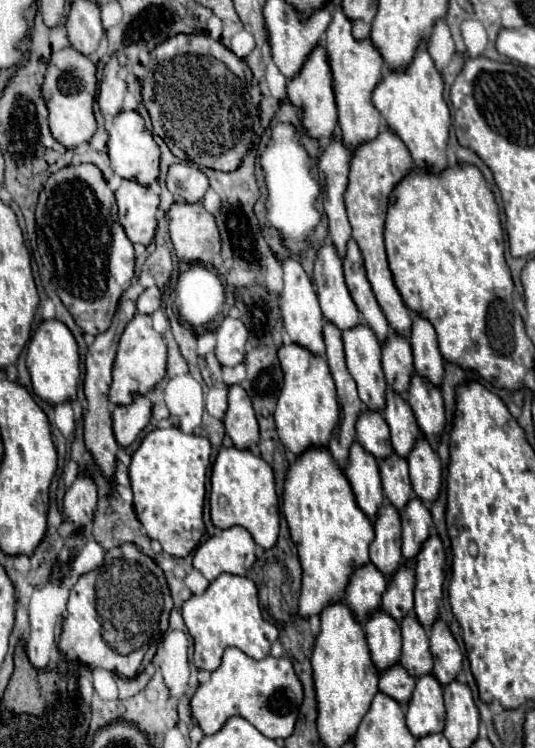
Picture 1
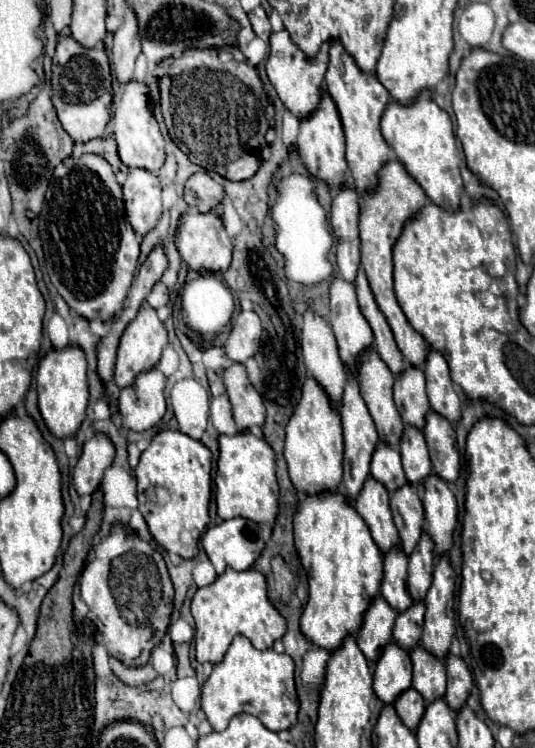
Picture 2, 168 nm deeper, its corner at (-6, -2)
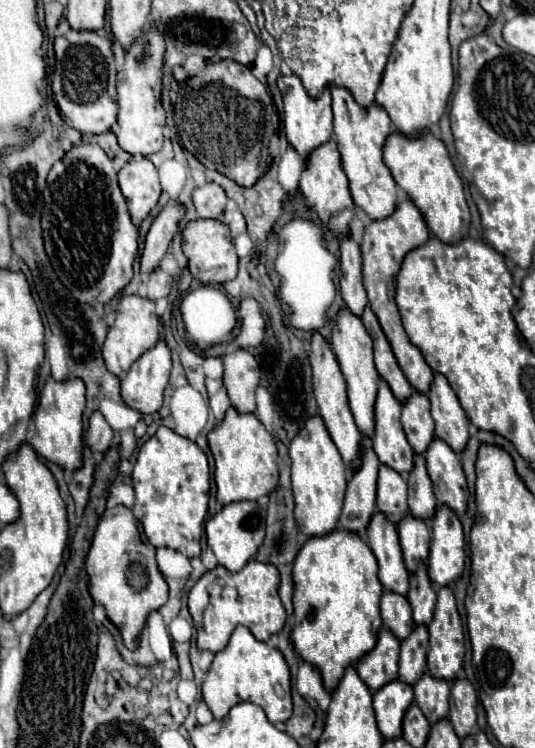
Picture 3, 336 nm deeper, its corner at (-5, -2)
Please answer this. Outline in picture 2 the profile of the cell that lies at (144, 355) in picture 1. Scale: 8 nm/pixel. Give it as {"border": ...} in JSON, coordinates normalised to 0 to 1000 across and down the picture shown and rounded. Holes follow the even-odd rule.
{"border":[[[269,405],[258,416],[258,424],[228,445],[228,453],[224,453],[224,461],[221,461],[217,496],[213,496],[217,515],[224,520],[243,517],[247,507],[254,507],[254,501],[262,496],[277,496],[277,493],[292,491],[299,485],[299,477],[303,477],[303,469],[310,467],[310,461],[314,461],[314,448],[310,448],[307,432],[295,426],[292,416],[284,410],[277,410],[277,405]]]}

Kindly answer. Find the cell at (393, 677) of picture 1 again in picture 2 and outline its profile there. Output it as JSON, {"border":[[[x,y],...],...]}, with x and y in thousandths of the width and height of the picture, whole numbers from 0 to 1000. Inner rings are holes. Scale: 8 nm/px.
{"border":[[[759,921],[751,924],[740,937],[736,937],[736,945],[740,945],[740,953],[748,956],[751,967],[763,972],[763,975],[778,975],[781,972],[781,964],[789,961],[793,956],[793,934],[785,934],[785,926],[778,921]]]}

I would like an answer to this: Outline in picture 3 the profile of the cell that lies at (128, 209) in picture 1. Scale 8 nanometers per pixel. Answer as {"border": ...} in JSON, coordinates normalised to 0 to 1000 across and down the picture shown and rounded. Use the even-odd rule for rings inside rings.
{"border":[[[249,210],[222,229],[222,250],[237,266],[249,298],[260,301],[293,274],[301,261],[290,221],[275,210]]]}

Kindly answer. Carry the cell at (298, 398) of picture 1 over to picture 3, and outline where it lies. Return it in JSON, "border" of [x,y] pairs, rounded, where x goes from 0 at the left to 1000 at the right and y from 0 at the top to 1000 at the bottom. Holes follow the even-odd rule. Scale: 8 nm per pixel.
{"border":[[[585,557],[570,566],[559,582],[544,590],[540,611],[548,619],[548,667],[551,667],[551,697],[574,718],[604,718],[630,707],[634,689],[641,680],[641,664],[649,654],[645,619],[619,590],[600,557]]]}

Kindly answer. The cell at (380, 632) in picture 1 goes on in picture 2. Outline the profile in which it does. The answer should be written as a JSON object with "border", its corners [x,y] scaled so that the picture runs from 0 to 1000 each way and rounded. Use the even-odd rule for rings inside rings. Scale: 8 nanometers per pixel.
{"border":[[[729,857],[714,865],[710,878],[699,889],[699,926],[718,940],[736,940],[748,924],[759,924],[770,916],[770,886],[763,870],[751,868],[740,857]]]}

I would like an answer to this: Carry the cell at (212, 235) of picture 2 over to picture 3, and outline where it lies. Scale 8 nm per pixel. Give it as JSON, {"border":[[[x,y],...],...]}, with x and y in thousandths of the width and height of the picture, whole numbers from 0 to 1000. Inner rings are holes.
{"border":[[[368,293],[342,309],[342,338],[353,346],[357,368],[376,378],[424,378],[443,368],[443,338],[424,301],[402,293]]]}

